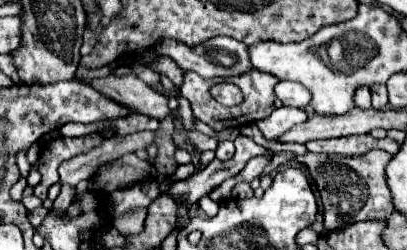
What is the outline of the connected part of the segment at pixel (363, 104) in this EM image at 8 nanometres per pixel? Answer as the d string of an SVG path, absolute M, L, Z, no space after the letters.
M369 86L357 88L357 92L353 94L353 100L357 108L371 108L371 88Z

